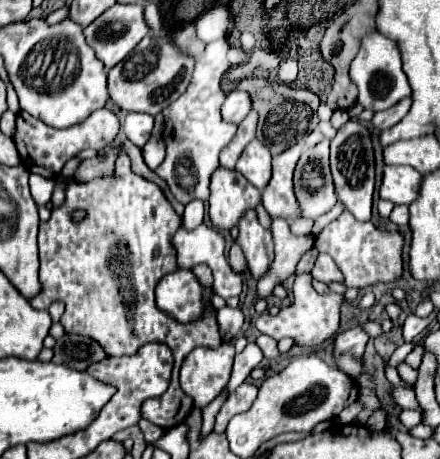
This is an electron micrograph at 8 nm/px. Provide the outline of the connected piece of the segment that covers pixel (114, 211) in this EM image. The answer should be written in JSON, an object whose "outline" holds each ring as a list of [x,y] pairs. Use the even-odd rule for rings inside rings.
{"outline":[[[118,156],[114,162],[114,172],[110,176],[102,176],[90,182],[66,182],[66,202],[60,208],[52,210],[52,216],[46,224],[40,224],[38,232],[38,250],[40,250],[40,292],[34,300],[30,300],[32,308],[46,310],[54,302],[62,302],[66,306],[60,322],[66,334],[80,334],[98,344],[108,356],[126,356],[138,352],[148,342],[166,344],[174,354],[174,378],[170,388],[162,394],[162,398],[150,398],[142,404],[142,418],[150,420],[160,428],[174,428],[186,420],[192,412],[192,400],[180,390],[178,370],[184,358],[198,346],[204,348],[220,348],[222,336],[216,324],[216,312],[208,310],[204,318],[190,324],[178,324],[164,312],[156,308],[154,288],[156,282],[176,270],[176,250],[172,246],[172,236],[180,228],[180,216],[174,212],[162,190],[148,182],[142,176],[136,176],[130,170],[130,160],[126,156]],[[76,208],[86,210],[86,218],[78,224],[70,220],[70,212]]]}

